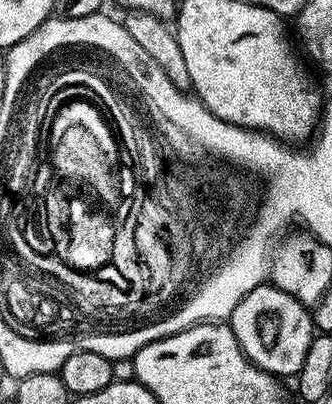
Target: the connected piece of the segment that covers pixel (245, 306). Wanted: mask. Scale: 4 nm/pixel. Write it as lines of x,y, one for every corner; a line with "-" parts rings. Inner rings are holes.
264,282
257,288
251,290
243,298
232,314
227,319
227,323
232,328
239,346
244,350
246,358
263,371
271,373
278,378
296,377
297,371
303,366
303,358
307,358
307,346
311,346
315,335
315,325
310,309
291,294
273,287
272,283

